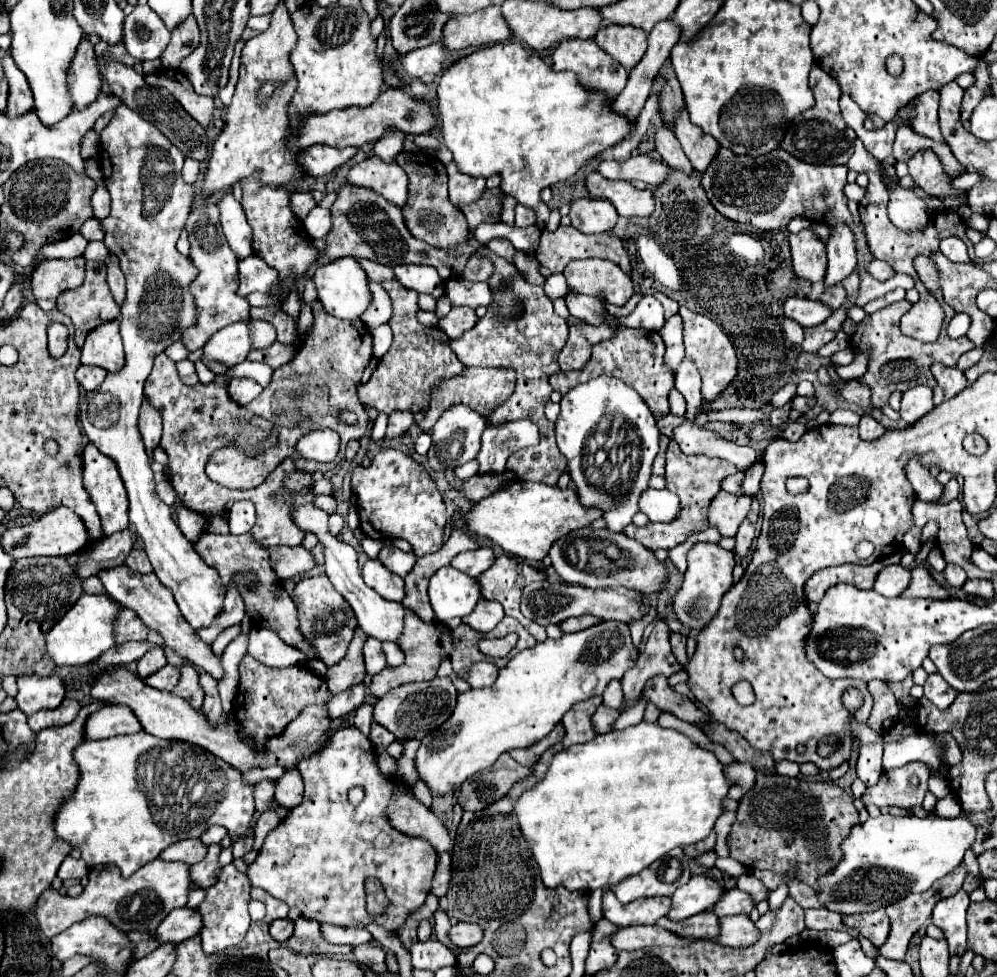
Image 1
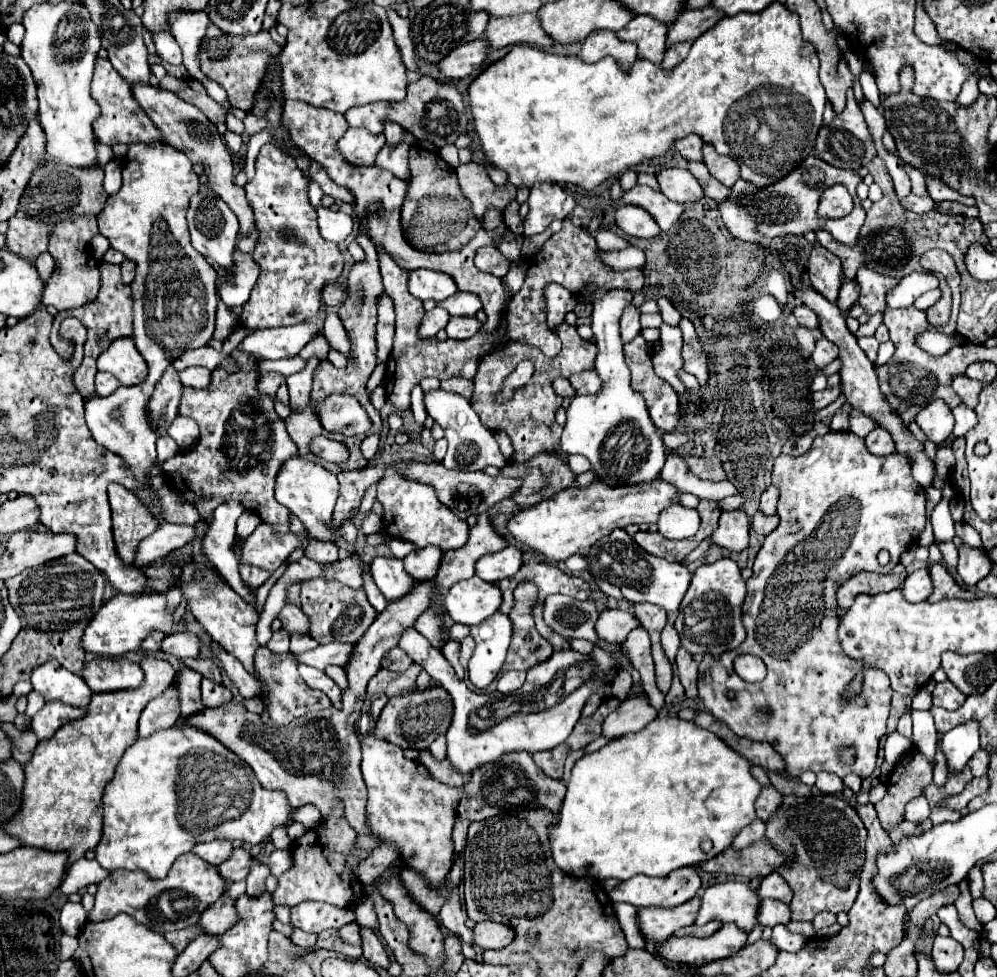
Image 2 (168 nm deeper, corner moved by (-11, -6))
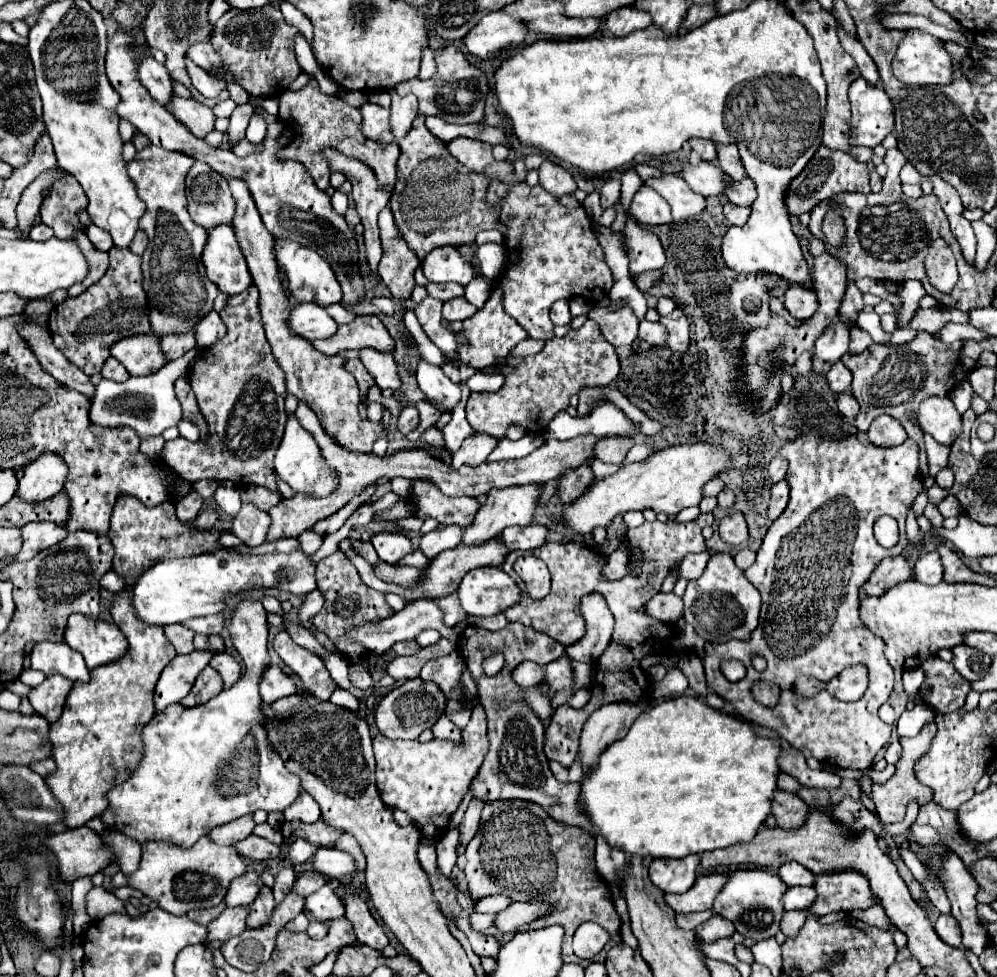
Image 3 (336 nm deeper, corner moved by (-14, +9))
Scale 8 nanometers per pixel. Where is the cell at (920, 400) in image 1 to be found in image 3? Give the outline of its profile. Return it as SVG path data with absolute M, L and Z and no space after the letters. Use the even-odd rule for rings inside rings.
M931 396L919 406L921 430L931 434L939 444L953 444L961 432L961 414L949 396Z

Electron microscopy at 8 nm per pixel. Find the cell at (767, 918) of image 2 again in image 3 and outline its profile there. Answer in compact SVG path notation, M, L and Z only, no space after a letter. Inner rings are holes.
M793 886L793 888L787 888L787 892L783 894L783 908L801 910L801 908L807 908L813 900L815 900L815 888Z

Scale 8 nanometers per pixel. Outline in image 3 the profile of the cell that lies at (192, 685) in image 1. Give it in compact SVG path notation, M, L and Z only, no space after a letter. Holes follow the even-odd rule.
M227 652L215 654L211 658L211 664L209 666L215 668L221 674L225 688L231 688L241 678L241 666L239 666L239 662L233 656L229 656Z

